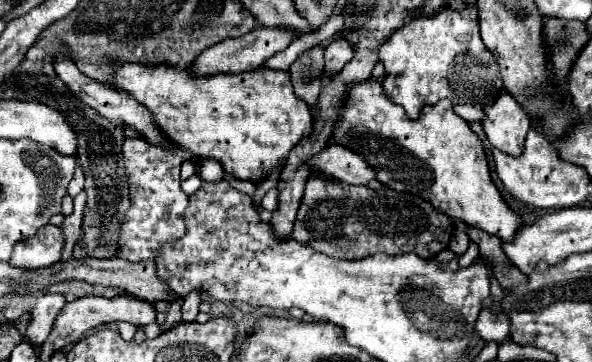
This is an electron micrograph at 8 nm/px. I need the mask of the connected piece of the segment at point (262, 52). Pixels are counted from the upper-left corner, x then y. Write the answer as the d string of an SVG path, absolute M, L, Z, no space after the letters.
M256 26L252 32L232 38L232 40L222 40L220 44L210 46L208 50L202 52L200 58L196 58L192 62L192 66L188 68L194 76L214 76L214 74L230 74L230 72L244 72L244 70L254 70L258 66L262 66L270 56L274 56L276 52L282 52L284 48L288 48L288 44L294 40L296 36L290 30L280 30L280 28L264 28L264 26Z

